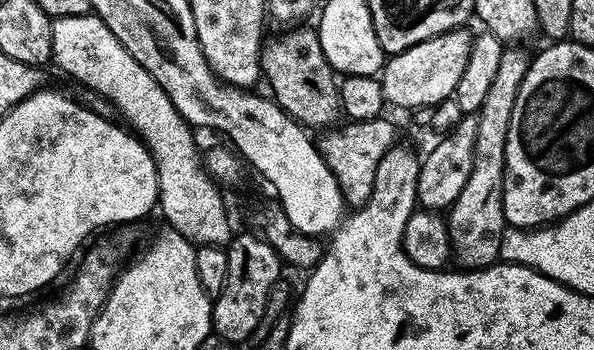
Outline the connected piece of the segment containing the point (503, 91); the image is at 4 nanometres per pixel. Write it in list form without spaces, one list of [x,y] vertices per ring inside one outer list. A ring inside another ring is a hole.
[[[521,47],[502,50],[495,80],[477,112],[475,157],[471,165],[471,177],[467,179],[467,185],[463,185],[463,193],[459,193],[459,197],[447,211],[451,255],[465,269],[492,267],[498,262],[501,253],[501,242],[507,226],[501,196],[505,176],[507,130],[510,128],[511,111],[515,97],[518,96],[518,87],[522,84],[531,62],[530,54],[523,50],[525,49]]]

